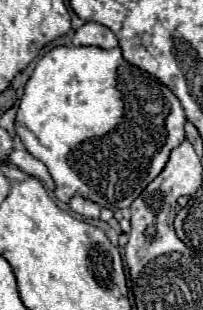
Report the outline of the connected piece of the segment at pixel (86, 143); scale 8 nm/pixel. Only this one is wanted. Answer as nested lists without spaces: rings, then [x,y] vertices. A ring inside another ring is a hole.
[[[56,46],[56,48],[52,48],[44,58],[38,60],[38,64],[36,64],[26,88],[24,88],[24,94],[22,94],[18,112],[16,112],[16,134],[24,142],[26,150],[34,158],[38,158],[40,162],[46,164],[48,172],[50,172],[50,176],[54,178],[54,184],[56,184],[56,188],[54,188],[56,198],[66,204],[72,196],[84,196],[86,200],[92,200],[98,206],[110,208],[110,210],[128,208],[142,194],[142,190],[162,172],[162,168],[168,162],[170,150],[176,148],[184,140],[184,124],[186,124],[184,110],[182,110],[178,98],[172,94],[172,90],[166,88],[160,80],[152,78],[148,72],[128,64],[122,58],[122,50],[118,46],[108,48],[108,50],[106,48],[96,48],[96,46]]]

